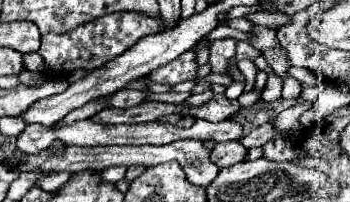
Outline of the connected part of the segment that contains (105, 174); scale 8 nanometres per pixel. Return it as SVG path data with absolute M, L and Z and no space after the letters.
M116 166L105 169L101 172L103 182L116 183L124 178L127 167Z

